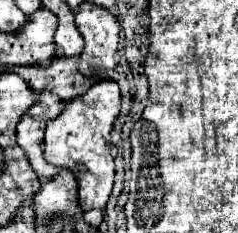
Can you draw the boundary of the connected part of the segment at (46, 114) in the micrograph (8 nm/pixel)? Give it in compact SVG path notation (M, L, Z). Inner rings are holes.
M42 90L34 106L30 106L30 110L26 110L18 122L18 144L22 150L26 150L32 170L44 180L52 178L58 172L58 168L48 164L44 158L44 128L48 120L56 118L62 112L62 106L64 102L56 94Z

